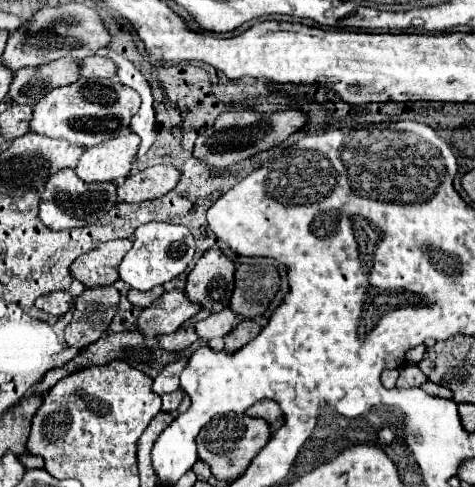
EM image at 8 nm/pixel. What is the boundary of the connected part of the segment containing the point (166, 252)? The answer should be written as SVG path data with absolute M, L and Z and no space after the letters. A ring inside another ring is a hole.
M145 223L133 233L133 247L127 251L119 265L119 279L139 291L149 291L155 285L165 285L167 281L181 275L195 253L195 241L187 227L171 223Z

